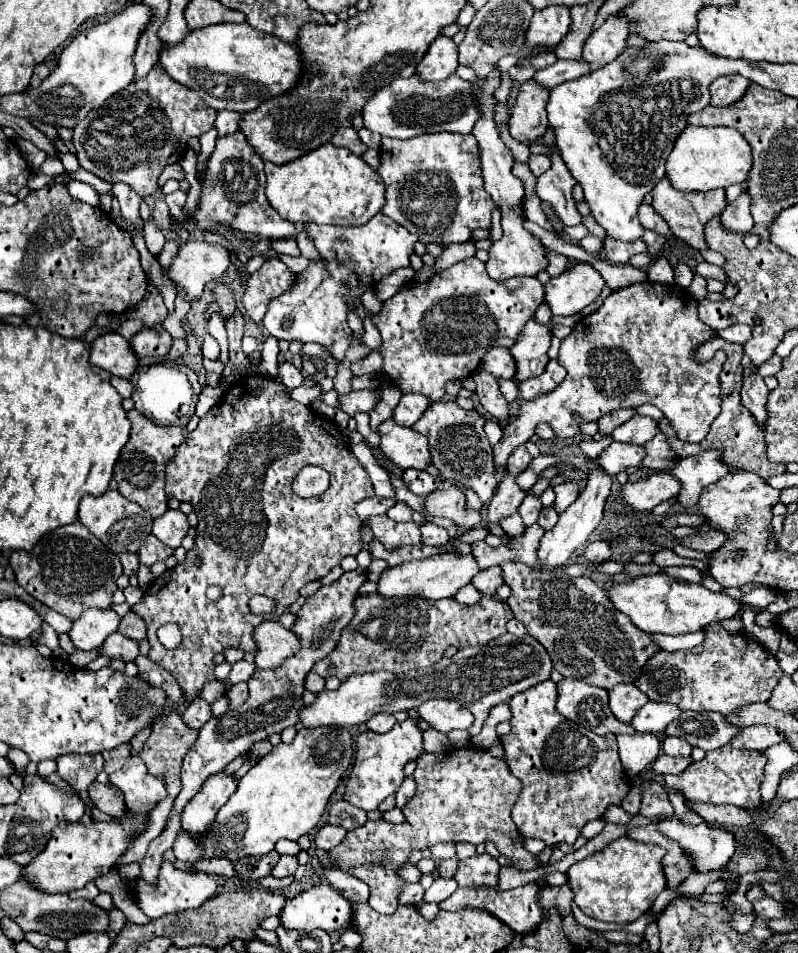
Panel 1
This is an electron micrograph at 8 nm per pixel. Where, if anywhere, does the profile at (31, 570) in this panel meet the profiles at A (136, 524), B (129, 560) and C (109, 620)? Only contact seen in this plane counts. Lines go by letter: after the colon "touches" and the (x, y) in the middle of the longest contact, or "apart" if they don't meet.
A: touches (98, 538)
B: touches (121, 564)
C: touches (89, 608)

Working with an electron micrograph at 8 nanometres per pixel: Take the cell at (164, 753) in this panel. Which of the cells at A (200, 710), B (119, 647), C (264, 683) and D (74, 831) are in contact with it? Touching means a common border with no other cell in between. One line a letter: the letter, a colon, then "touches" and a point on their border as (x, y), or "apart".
A: touches (184, 722)
B: apart
C: touches (190, 749)
D: apart

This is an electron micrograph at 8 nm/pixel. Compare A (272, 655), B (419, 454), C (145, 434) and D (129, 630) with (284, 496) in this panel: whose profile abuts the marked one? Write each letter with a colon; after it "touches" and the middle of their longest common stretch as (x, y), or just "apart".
A: touches (254, 627)
B: apart
C: touches (168, 463)
D: touches (143, 619)

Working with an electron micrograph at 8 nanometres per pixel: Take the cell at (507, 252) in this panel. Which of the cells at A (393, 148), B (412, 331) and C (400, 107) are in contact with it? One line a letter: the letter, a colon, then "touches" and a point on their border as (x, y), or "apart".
A: touches (481, 171)
B: touches (505, 278)
C: touches (480, 107)

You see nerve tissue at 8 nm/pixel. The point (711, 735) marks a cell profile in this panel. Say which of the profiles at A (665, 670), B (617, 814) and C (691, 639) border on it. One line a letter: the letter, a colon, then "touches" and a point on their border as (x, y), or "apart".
A: touches (705, 710)
B: apart
C: apart

